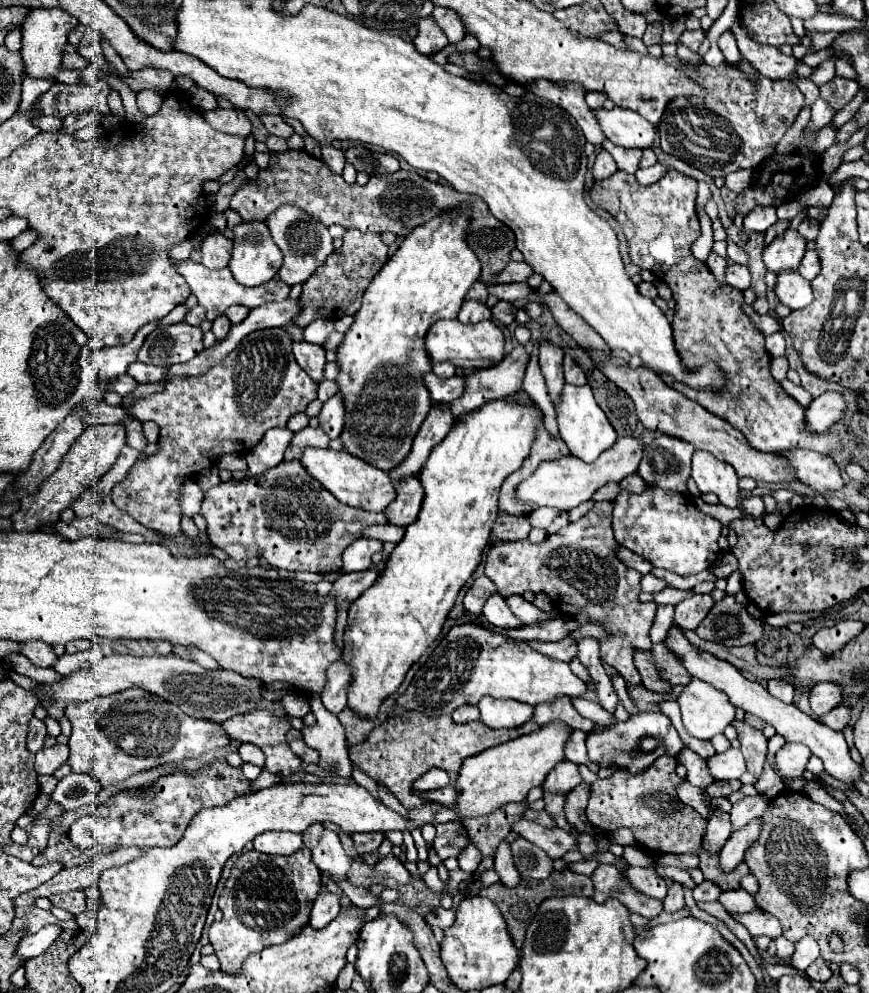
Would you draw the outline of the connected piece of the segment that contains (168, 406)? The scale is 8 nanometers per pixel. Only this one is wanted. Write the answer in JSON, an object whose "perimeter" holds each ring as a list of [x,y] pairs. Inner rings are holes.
{"perimeter":[[[262,329],[250,333],[240,341],[240,345],[228,353],[220,363],[210,367],[206,373],[188,377],[188,379],[168,379],[162,391],[152,393],[150,397],[140,397],[128,405],[128,411],[140,421],[154,421],[160,425],[160,439],[158,439],[158,453],[150,455],[146,463],[136,461],[126,477],[126,481],[118,483],[112,489],[114,505],[134,517],[148,529],[156,529],[164,535],[176,537],[182,533],[180,529],[180,507],[178,507],[178,493],[180,493],[180,479],[182,477],[196,477],[202,469],[210,467],[210,461],[226,455],[226,453],[248,453],[252,451],[264,433],[272,427],[286,427],[288,419],[304,411],[310,401],[316,399],[318,385],[300,369],[296,359],[292,357],[292,337],[280,329]]]}

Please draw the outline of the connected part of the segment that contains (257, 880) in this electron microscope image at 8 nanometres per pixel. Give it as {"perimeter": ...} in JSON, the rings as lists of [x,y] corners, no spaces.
{"perimeter":[[[300,847],[290,857],[256,853],[256,849],[242,853],[232,867],[218,901],[224,917],[210,927],[210,943],[220,959],[220,969],[236,975],[248,955],[284,943],[300,933],[300,929],[308,925],[312,901],[318,897],[318,891],[320,871],[312,861],[312,853],[308,853],[308,847]]]}

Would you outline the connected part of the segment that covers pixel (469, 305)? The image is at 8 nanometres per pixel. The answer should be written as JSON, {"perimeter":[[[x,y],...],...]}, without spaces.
{"perimeter":[[[464,301],[462,309],[458,313],[458,321],[462,321],[462,323],[478,323],[478,321],[484,321],[490,317],[492,317],[490,309],[480,301]]]}

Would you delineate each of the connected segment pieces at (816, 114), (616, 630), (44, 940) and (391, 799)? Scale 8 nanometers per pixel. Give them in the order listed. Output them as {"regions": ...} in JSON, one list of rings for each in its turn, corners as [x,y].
{"regions":[[[[816,99],[812,105],[812,121],[810,121],[810,129],[822,129],[824,125],[830,123],[830,119],[834,117],[832,109],[828,109],[828,105],[824,105],[824,101]]],[[[596,503],[588,515],[584,515],[582,519],[560,529],[558,533],[548,535],[542,543],[526,543],[526,539],[522,539],[522,541],[492,545],[486,555],[486,575],[494,581],[498,591],[502,591],[502,597],[522,595],[524,591],[546,593],[548,597],[556,597],[558,605],[568,607],[568,609],[564,609],[564,613],[570,617],[578,617],[580,623],[592,621],[592,623],[606,627],[606,631],[612,633],[612,639],[600,641],[600,659],[604,663],[612,665],[628,681],[626,683],[628,687],[634,687],[634,685],[642,685],[642,677],[634,667],[632,649],[634,647],[640,647],[640,649],[652,647],[650,627],[656,619],[656,603],[638,601],[642,575],[636,569],[626,567],[614,555],[616,547],[618,547],[618,543],[612,533],[612,503]]],[[[46,925],[42,927],[38,933],[34,935],[28,935],[24,937],[18,947],[16,947],[16,955],[22,957],[22,959],[30,959],[30,957],[38,957],[42,955],[50,945],[52,941],[62,933],[62,929],[58,925]]],[[[380,786],[379,797],[381,801],[392,810],[396,811],[404,817],[408,816],[408,810],[403,805],[401,805],[401,803],[396,799],[396,797],[391,792],[384,791]]]]}

